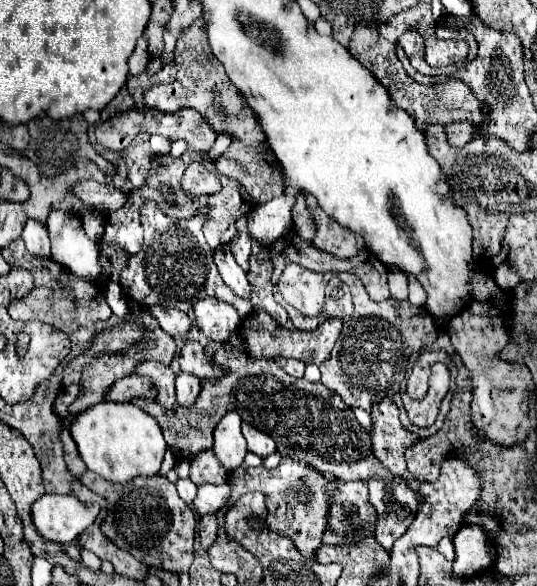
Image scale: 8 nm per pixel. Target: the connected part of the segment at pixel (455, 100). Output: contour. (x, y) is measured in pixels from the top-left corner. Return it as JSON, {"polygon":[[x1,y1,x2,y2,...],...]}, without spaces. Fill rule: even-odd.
{"polygon":[[358,24,348,50,352,52,352,56,356,60,362,62,362,66,366,66,380,80,380,84,384,84,388,88,388,94,394,98,396,106,400,106,414,118,418,130,426,130,426,126,432,126,432,124,446,126,446,124,462,122,462,120,474,120,474,122,486,120,480,102,476,102,476,96,472,94,472,90,468,90,468,86,464,86,464,82,448,80,448,82,424,86,420,82,412,80,404,72,404,68,396,56,396,44,390,44,388,40,380,38,374,24]]}

